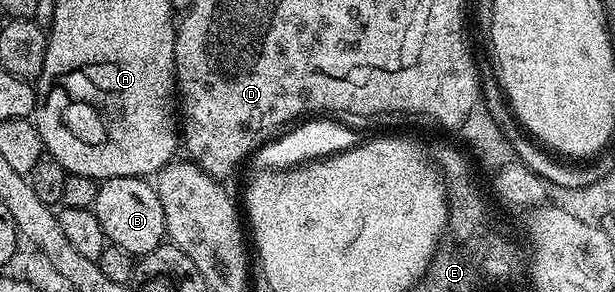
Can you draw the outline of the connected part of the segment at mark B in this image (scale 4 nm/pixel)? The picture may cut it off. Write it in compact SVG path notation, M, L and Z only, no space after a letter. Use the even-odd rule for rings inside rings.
M145 177L105 179L98 187L92 209L106 233L107 243L124 248L132 255L152 252L152 248L161 246L167 237L160 196Z

